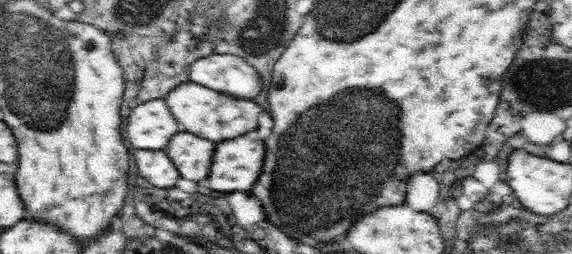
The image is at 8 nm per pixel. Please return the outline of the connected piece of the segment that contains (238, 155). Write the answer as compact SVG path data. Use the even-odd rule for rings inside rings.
M256 130L216 144L208 176L210 188L218 192L250 191L262 172L264 156L264 140Z

